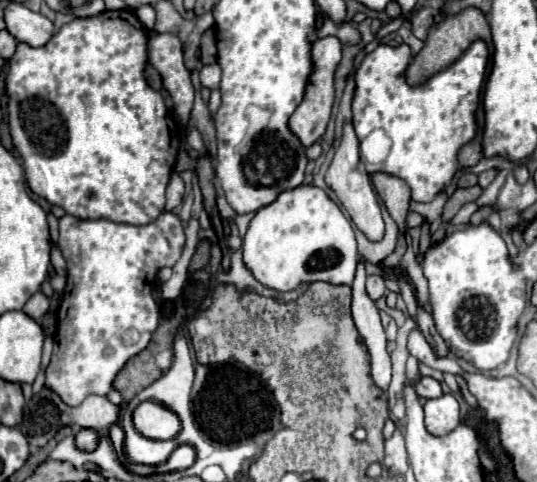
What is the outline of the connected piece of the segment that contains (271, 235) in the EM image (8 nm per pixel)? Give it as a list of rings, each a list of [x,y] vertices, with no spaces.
[[[314,185],[284,191],[274,203],[262,207],[242,239],[242,249],[244,263],[256,279],[276,291],[292,291],[300,283],[314,281],[352,285],[358,263],[350,221],[342,215],[338,205]]]

